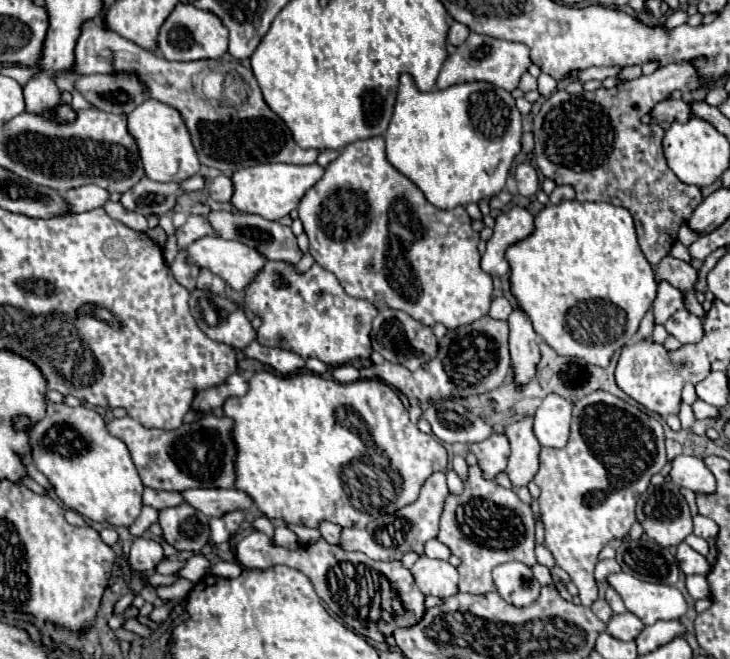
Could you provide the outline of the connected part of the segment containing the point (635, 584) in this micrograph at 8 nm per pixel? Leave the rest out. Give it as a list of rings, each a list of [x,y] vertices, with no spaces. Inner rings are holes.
[[[625,572],[607,576],[607,584],[623,598],[627,610],[641,618],[641,622],[647,626],[655,624],[657,620],[677,620],[687,610],[683,594],[673,586],[651,584]]]

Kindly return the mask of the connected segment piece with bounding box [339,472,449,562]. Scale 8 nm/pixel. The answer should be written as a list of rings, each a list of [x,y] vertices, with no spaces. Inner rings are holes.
[[[435,472],[427,478],[427,482],[421,488],[419,498],[413,504],[407,504],[393,514],[383,514],[383,516],[371,520],[365,528],[343,528],[339,546],[343,550],[359,550],[359,552],[367,554],[369,558],[383,560],[383,562],[401,560],[401,556],[407,552],[415,552],[421,556],[425,542],[429,542],[437,536],[441,506],[443,506],[443,500],[447,494],[449,494],[449,490],[445,484],[445,472]]]

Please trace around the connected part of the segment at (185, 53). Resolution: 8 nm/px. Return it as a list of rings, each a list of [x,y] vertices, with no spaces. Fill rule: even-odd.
[[[177,4],[169,14],[159,34],[159,52],[165,60],[203,60],[203,58],[221,58],[227,52],[227,30],[213,18],[213,14],[199,10],[191,4]]]

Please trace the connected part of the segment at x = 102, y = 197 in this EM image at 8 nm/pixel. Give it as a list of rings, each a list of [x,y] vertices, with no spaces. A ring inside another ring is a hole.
[[[89,184],[89,186],[79,186],[79,188],[69,190],[63,198],[69,204],[69,210],[87,212],[87,210],[93,210],[93,208],[101,208],[107,202],[109,192],[101,190],[99,186]]]

